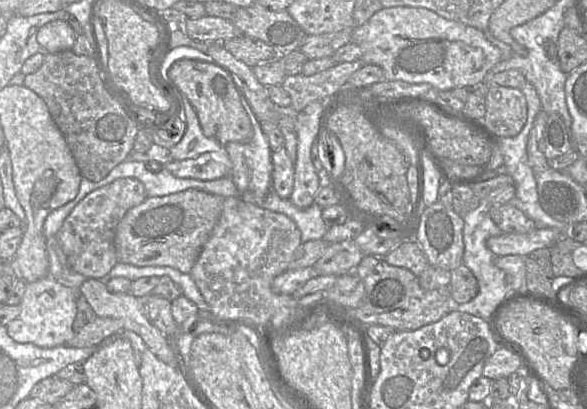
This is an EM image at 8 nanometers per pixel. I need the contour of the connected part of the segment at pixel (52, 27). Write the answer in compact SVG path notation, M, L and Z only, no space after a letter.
M54 20L39 28L37 41L47 53L71 50L76 33L68 21Z

